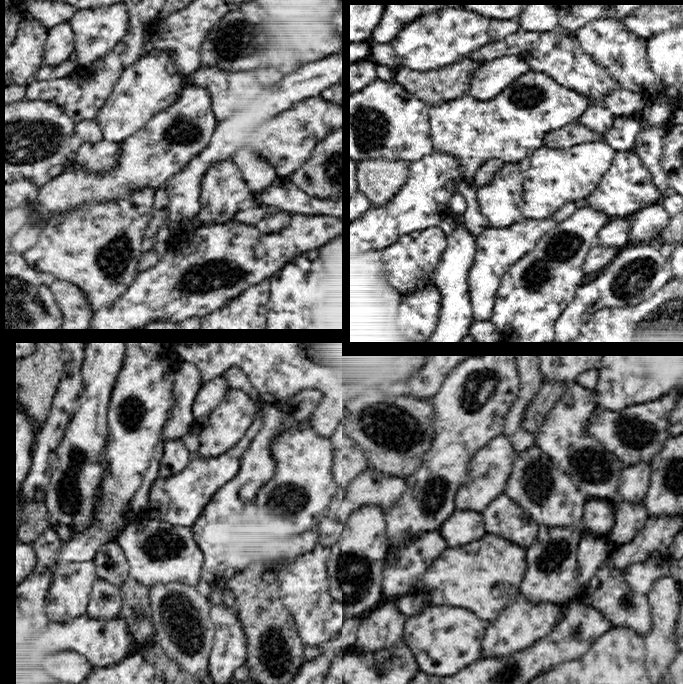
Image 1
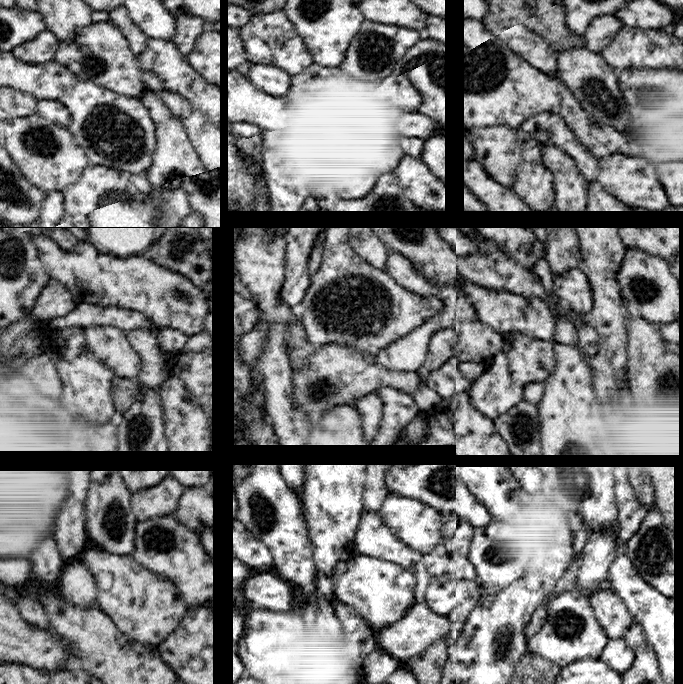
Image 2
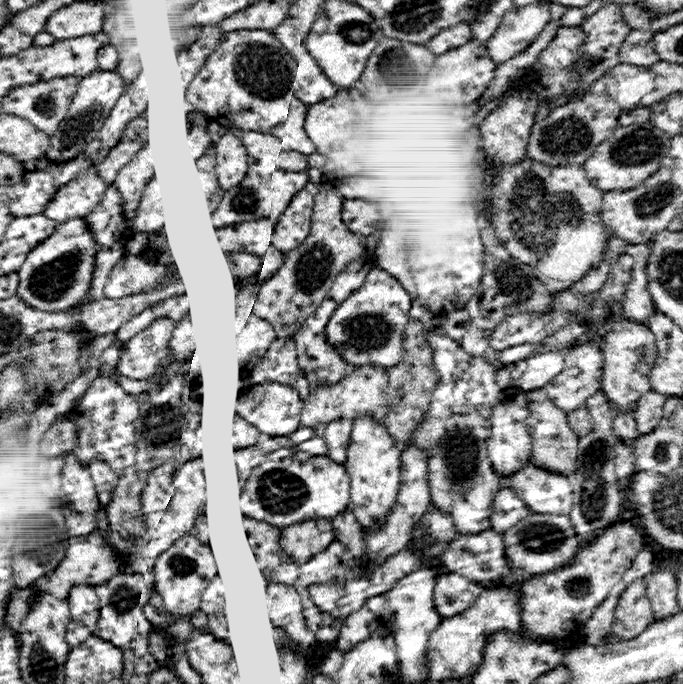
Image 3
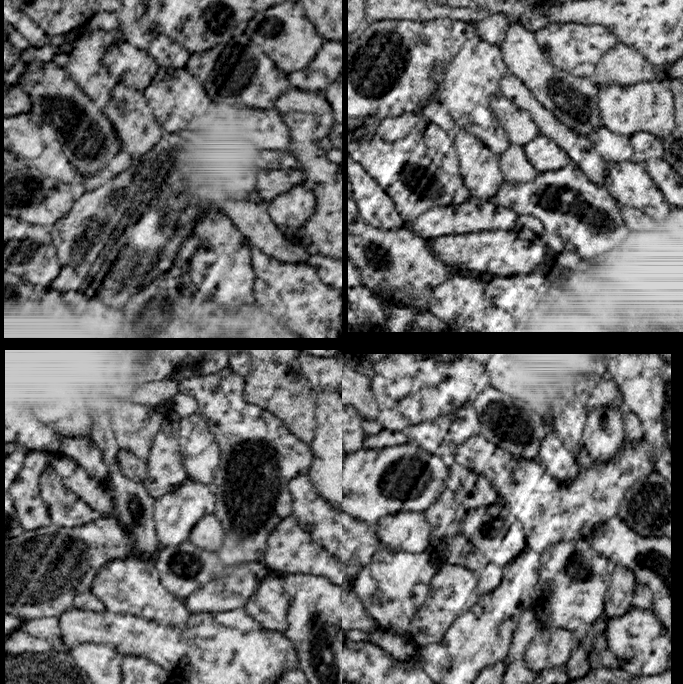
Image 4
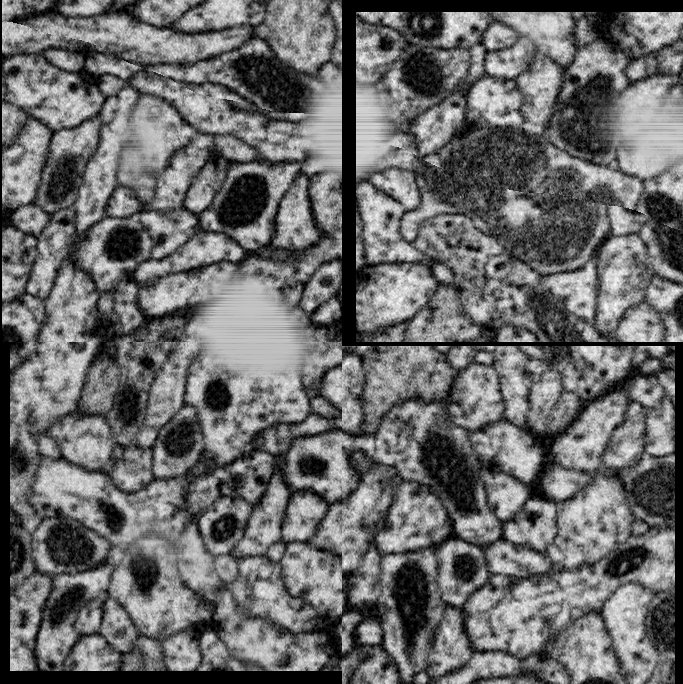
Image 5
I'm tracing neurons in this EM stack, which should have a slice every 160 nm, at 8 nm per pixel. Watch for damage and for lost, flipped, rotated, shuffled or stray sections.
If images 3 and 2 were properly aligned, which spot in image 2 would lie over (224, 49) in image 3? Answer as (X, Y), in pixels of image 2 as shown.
(500, 43)

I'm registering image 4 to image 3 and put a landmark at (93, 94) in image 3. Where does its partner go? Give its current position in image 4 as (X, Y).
(530, 53)

